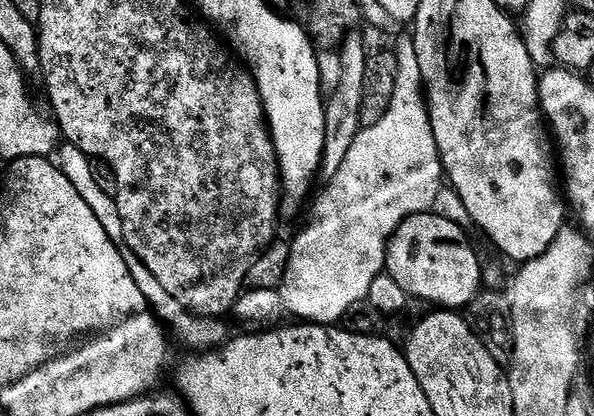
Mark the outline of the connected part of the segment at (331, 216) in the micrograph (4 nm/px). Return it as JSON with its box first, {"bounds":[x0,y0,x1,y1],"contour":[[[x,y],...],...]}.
{"bounds":[279,40,446,327],"contour":[[[411,40],[400,41],[396,53],[400,58],[394,69],[396,86],[394,99],[390,99],[390,111],[386,111],[378,123],[361,128],[341,170],[327,182],[324,195],[312,213],[312,222],[297,235],[288,253],[288,270],[279,291],[285,310],[301,322],[329,327],[343,322],[346,311],[350,311],[354,303],[366,301],[370,285],[385,272],[388,243],[396,234],[396,228],[407,217],[429,212],[440,197],[440,180],[443,182],[446,174],[434,139],[416,46]]]}

